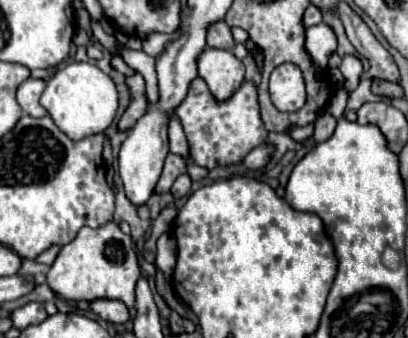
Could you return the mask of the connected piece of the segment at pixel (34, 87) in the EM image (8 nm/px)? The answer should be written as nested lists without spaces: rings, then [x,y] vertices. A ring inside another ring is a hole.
[[[26,79],[20,87],[18,87],[18,103],[22,107],[24,113],[28,113],[30,117],[46,117],[48,111],[38,103],[42,91],[44,91],[46,83],[42,79]]]

